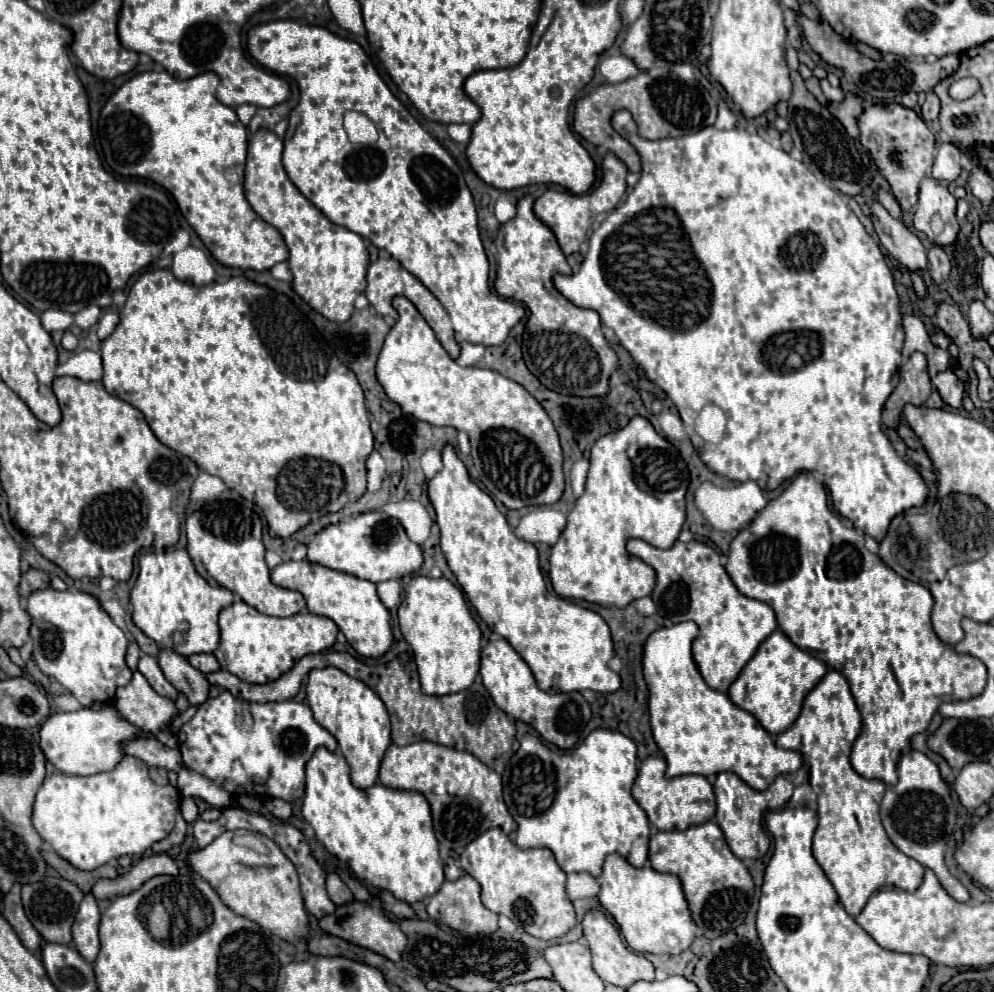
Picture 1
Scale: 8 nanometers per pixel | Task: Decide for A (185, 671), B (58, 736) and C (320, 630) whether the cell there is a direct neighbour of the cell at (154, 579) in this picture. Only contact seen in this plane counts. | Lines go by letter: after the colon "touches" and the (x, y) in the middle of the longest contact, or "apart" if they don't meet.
A: touches (174, 651)
B: apart
C: touches (218, 624)

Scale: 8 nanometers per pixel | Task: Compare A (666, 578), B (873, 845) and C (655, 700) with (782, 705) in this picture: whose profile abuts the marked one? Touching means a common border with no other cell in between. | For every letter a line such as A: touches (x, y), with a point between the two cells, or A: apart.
A: touches (749, 660)
B: touches (802, 704)
C: touches (751, 714)

